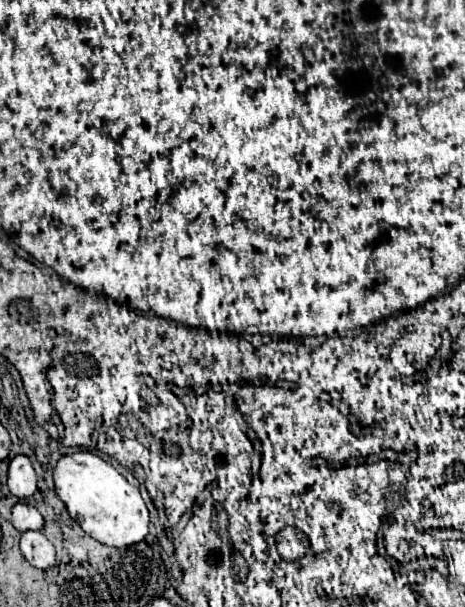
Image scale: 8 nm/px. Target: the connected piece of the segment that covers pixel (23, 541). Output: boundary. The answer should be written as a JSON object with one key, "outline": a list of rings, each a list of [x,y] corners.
{"outline":[[[26,531],[20,537],[20,551],[26,561],[38,569],[48,569],[54,565],[54,545],[44,537],[42,531]]]}

